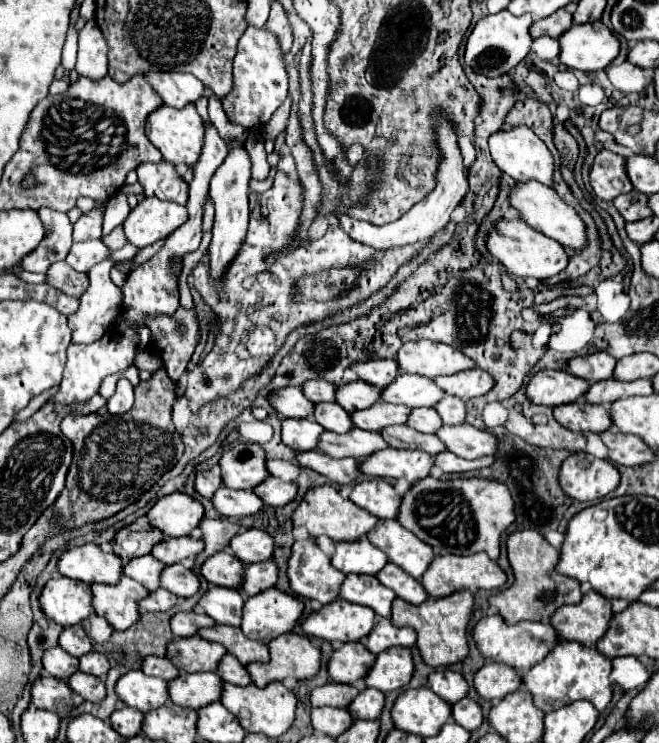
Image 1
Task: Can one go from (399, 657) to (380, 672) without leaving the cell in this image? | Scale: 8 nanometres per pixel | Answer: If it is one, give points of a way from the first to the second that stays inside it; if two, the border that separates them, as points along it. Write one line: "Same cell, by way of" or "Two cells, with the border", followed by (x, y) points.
Same cell, by way of (385, 660)

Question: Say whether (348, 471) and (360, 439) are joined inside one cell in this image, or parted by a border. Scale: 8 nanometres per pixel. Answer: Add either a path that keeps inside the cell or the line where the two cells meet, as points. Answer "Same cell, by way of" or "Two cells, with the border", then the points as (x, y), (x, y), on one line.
Two cells, with the border (316, 449), (320, 452), (323, 452), (324, 454), (327, 454), (328, 456), (330, 456), (330, 458), (340, 459), (352, 457), (358, 459), (359, 461)

